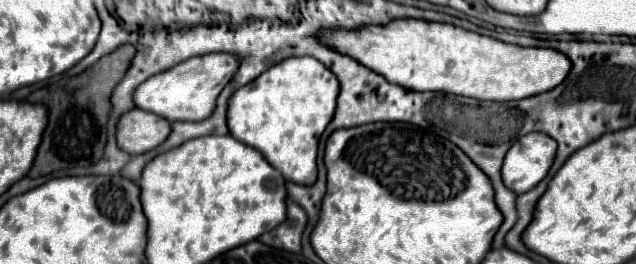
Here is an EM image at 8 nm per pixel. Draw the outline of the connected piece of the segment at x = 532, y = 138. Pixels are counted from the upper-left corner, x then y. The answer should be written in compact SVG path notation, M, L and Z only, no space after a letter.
M529 133L515 141L503 163L505 185L521 195L531 191L549 173L557 151L557 141L545 133Z

